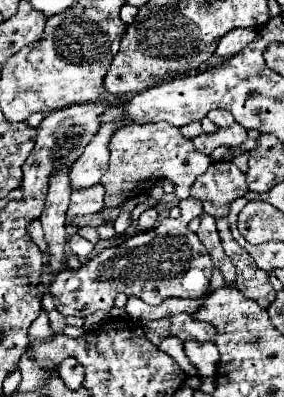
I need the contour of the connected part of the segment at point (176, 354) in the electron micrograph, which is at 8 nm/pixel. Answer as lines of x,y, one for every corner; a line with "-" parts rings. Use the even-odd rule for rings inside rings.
166,337
164,341
160,341
158,349
170,355
187,374
187,376
199,377
196,368
190,363
184,353
183,343
177,337

